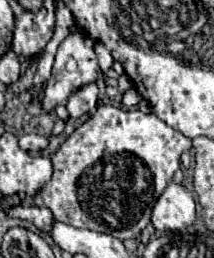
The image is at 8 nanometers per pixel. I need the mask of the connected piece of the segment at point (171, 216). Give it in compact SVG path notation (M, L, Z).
M170 183L152 209L152 225L158 231L180 231L196 219L192 191L180 183Z

